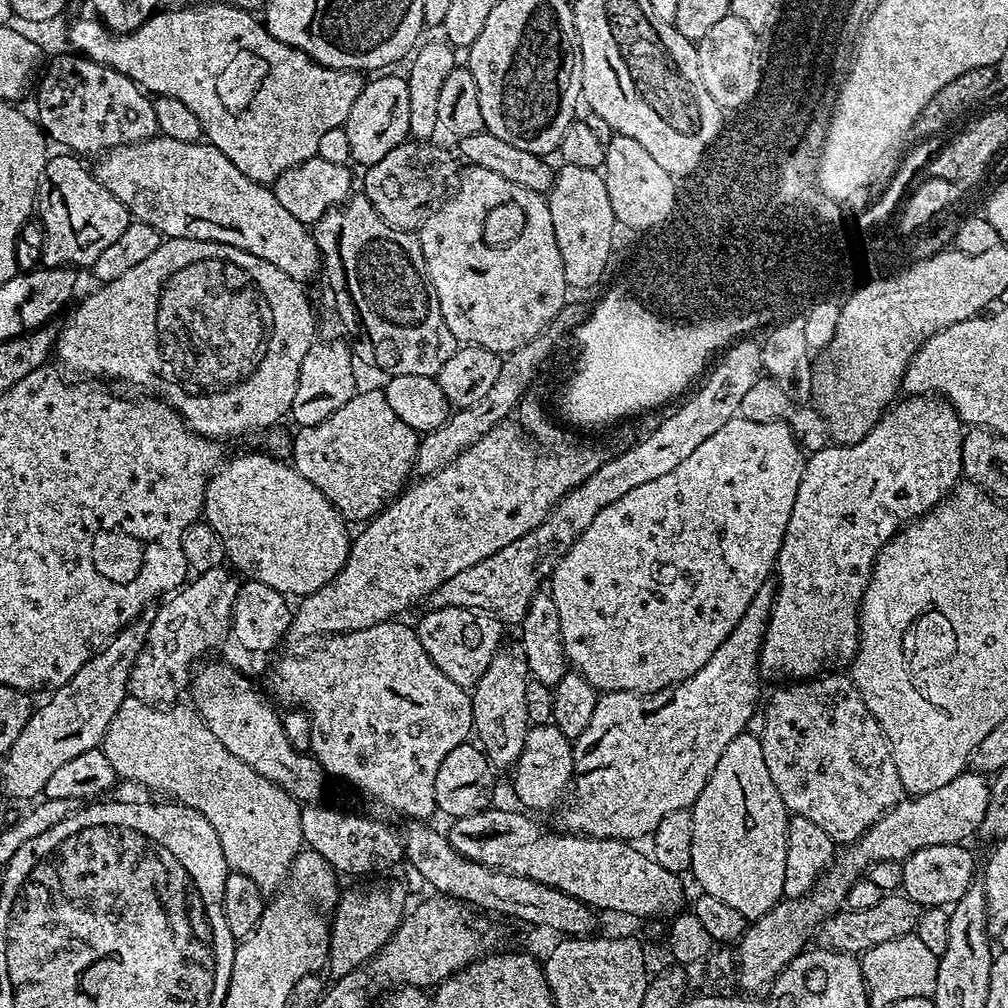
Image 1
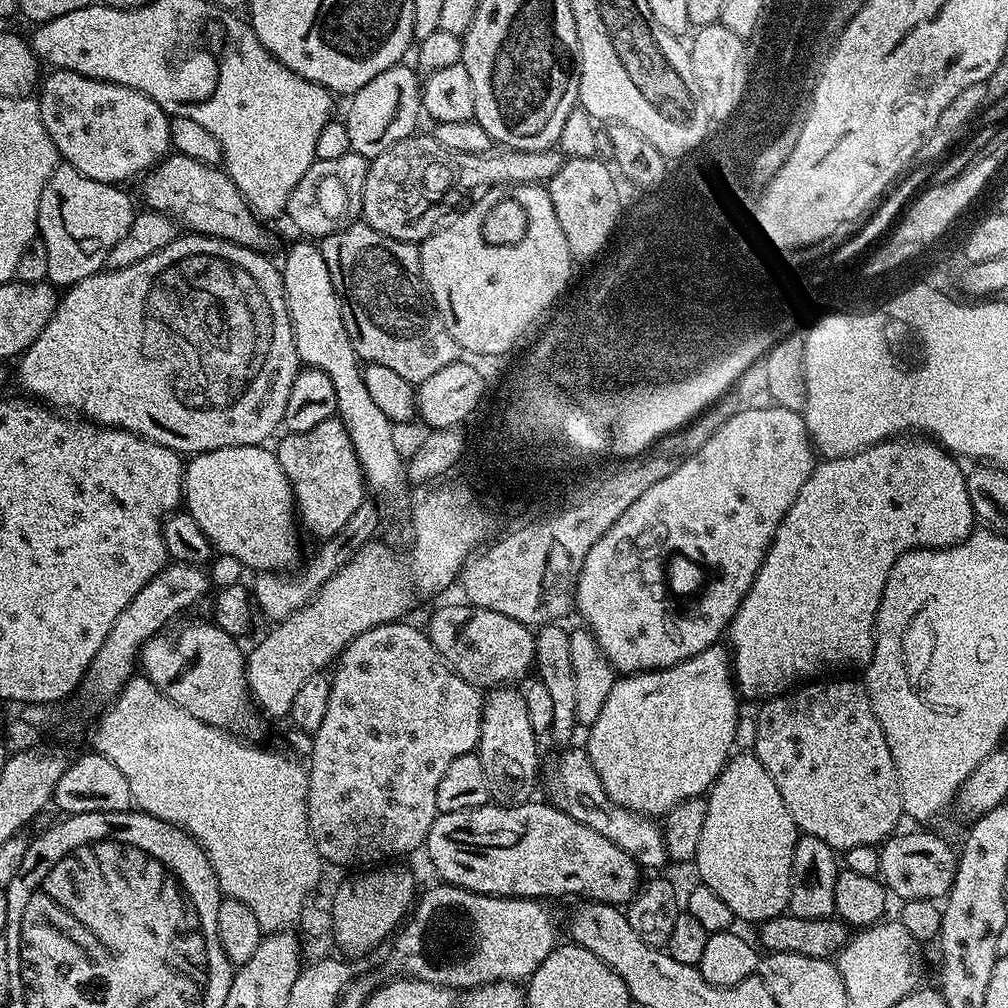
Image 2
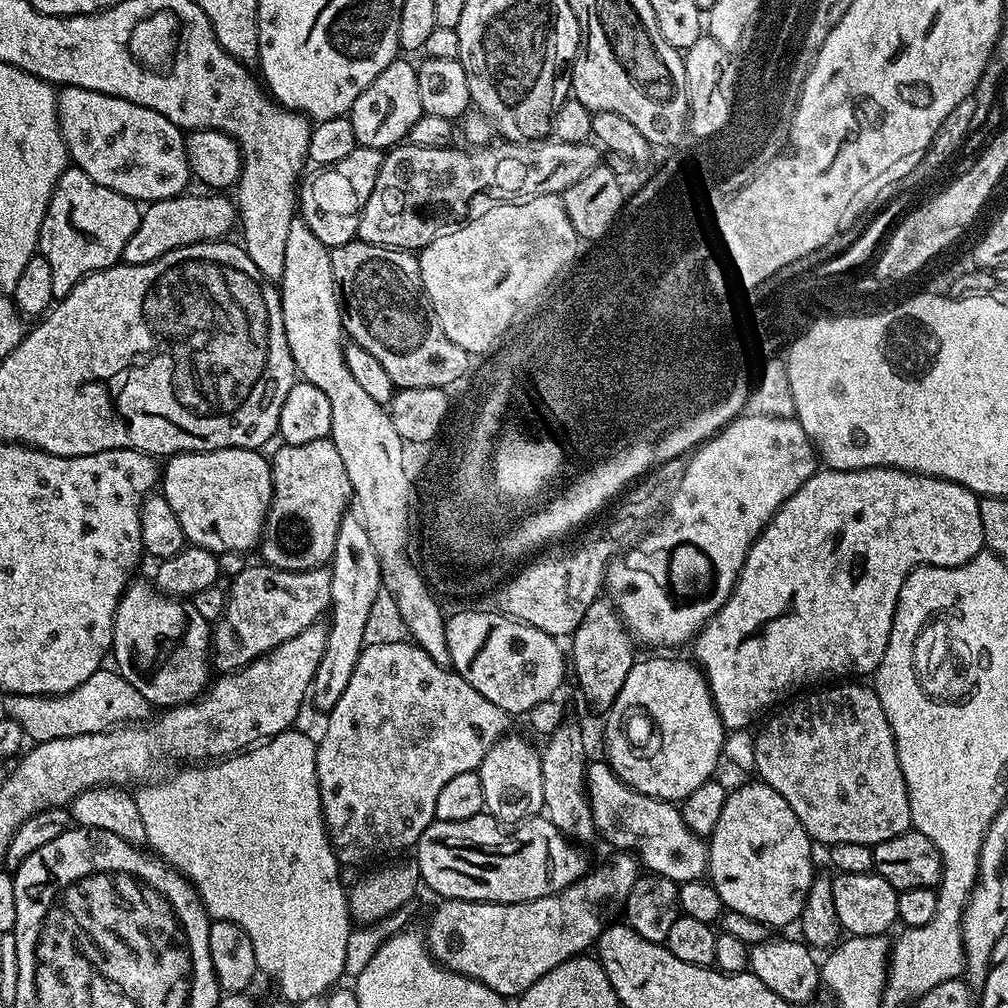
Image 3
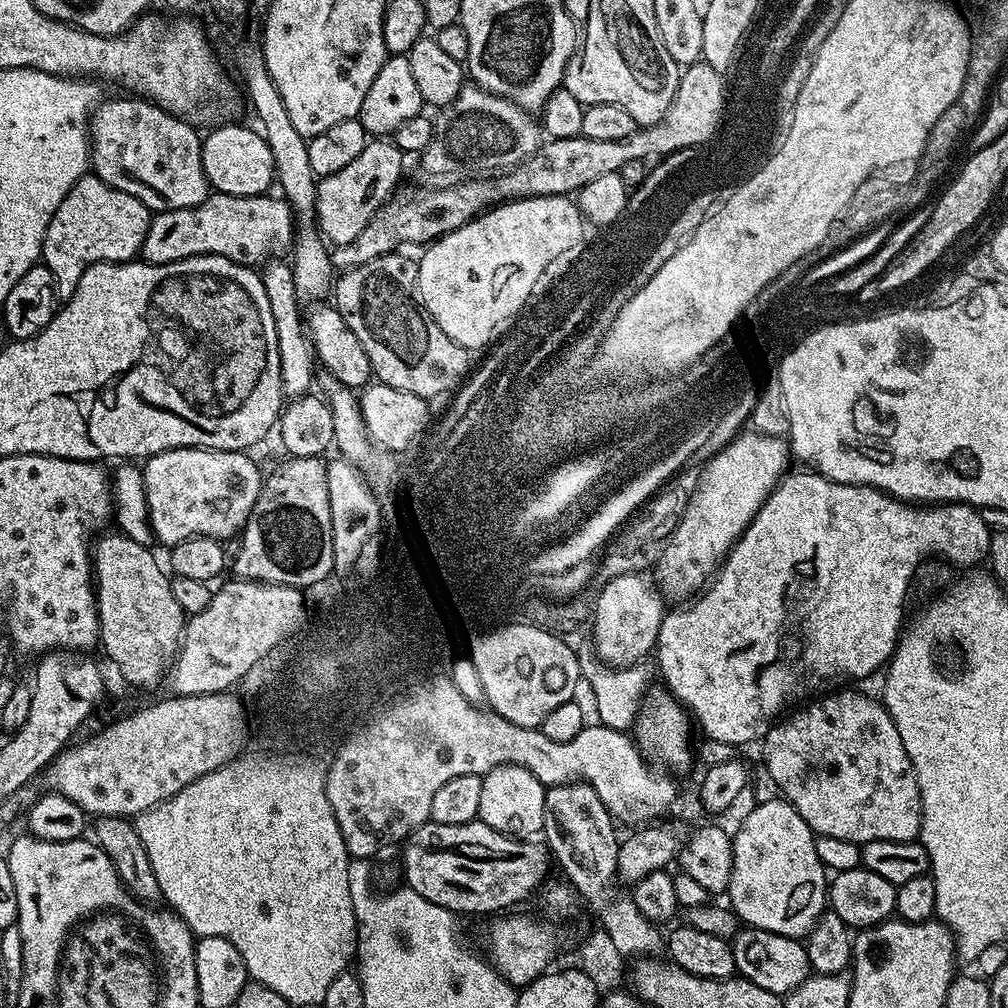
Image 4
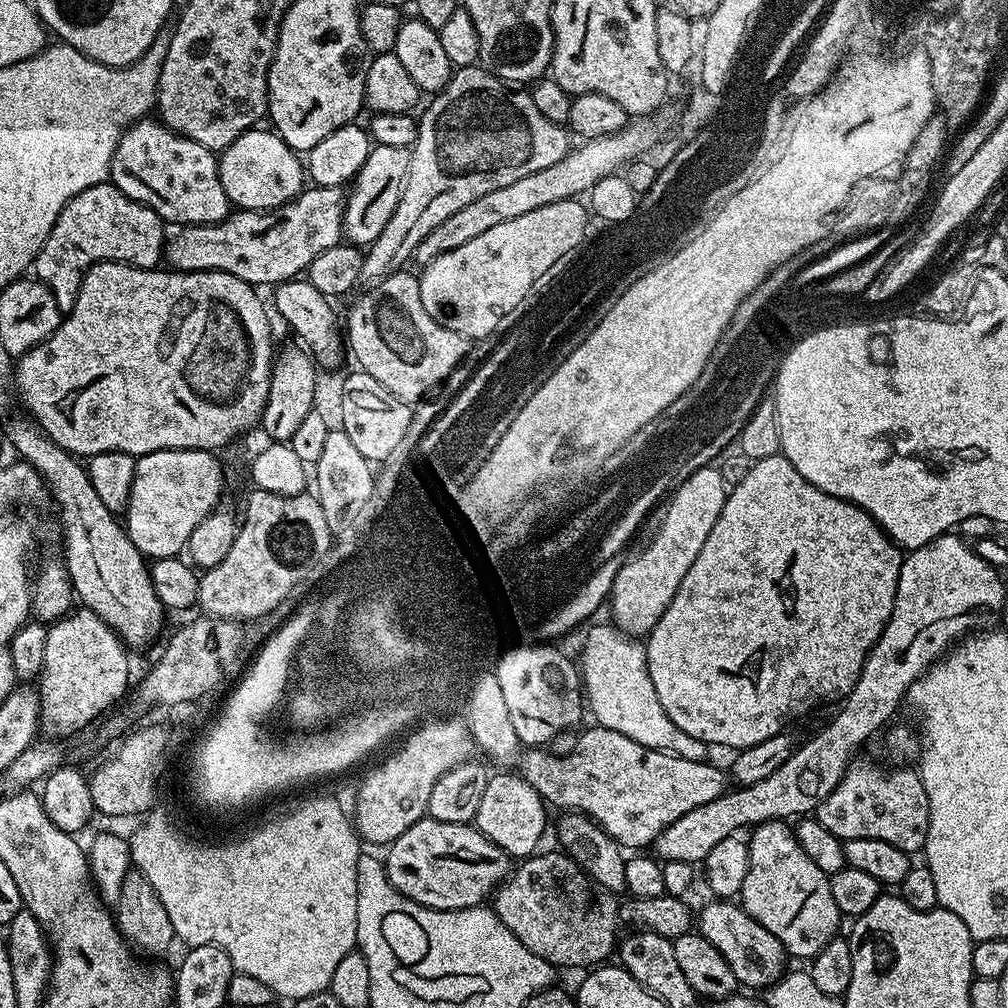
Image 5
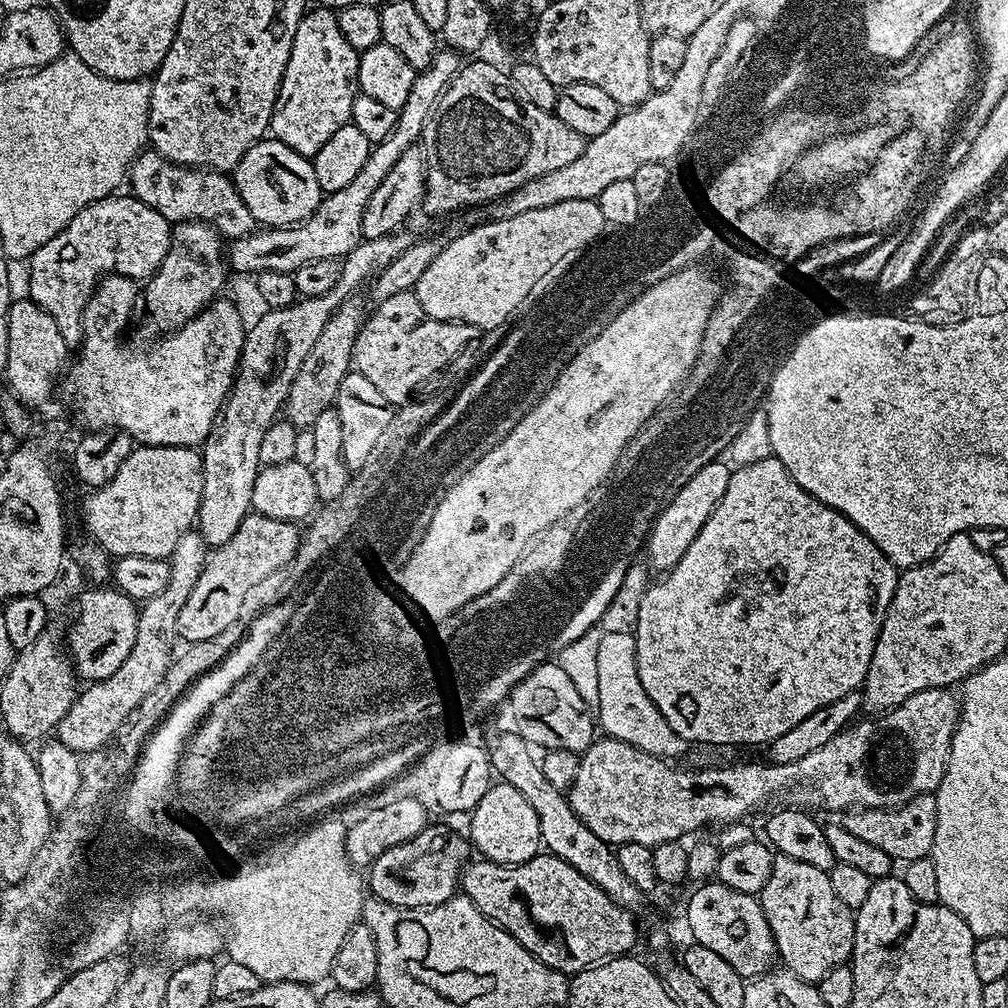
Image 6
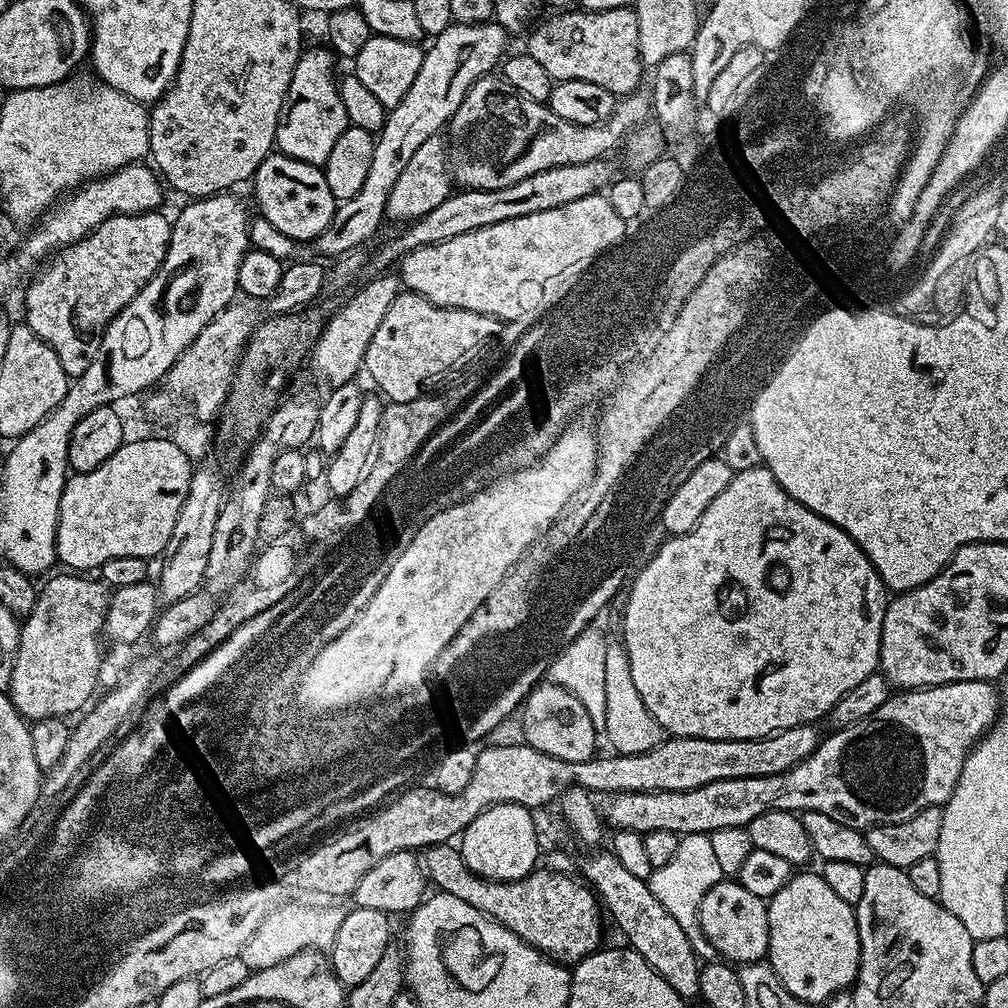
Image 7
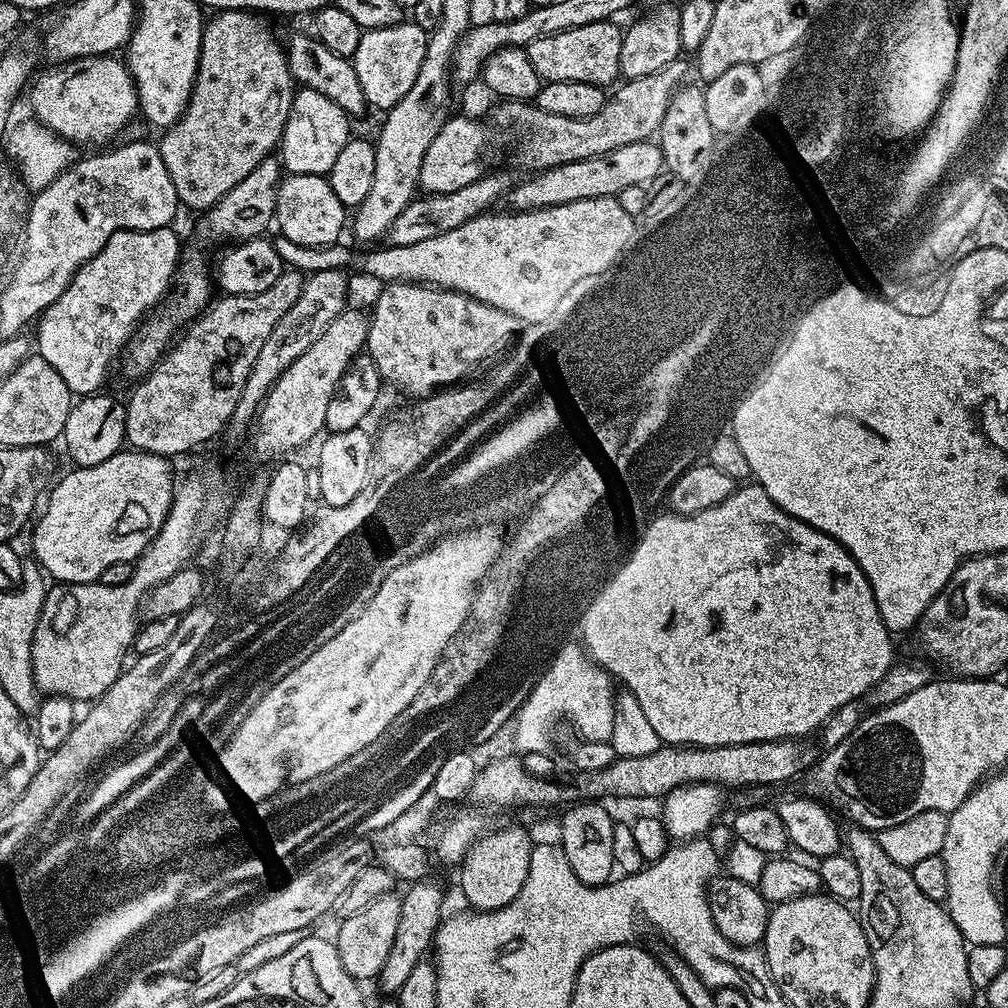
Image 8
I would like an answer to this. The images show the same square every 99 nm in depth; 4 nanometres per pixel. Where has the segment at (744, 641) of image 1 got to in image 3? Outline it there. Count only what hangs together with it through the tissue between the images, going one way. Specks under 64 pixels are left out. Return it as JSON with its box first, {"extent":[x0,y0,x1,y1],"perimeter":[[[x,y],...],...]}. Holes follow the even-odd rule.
{"extent":[604,654,726,800],"perimeter":[[[652,654],[649,660],[637,659],[612,709],[606,713],[604,752],[614,774],[635,790],[659,800],[685,800],[702,782],[717,775],[716,763],[722,760],[726,729],[712,701],[708,680],[691,659],[671,660],[668,654]]]}

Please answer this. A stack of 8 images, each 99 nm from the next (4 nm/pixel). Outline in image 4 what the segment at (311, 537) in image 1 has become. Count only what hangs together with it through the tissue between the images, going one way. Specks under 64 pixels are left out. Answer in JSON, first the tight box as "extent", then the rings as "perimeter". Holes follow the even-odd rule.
{"extent":[144,448,262,546],"perimeter":[[[175,448],[147,457],[144,469],[144,489],[148,503],[148,520],[157,541],[171,546],[195,536],[209,536],[225,542],[239,537],[260,493],[262,471],[244,452],[215,452],[213,448]]]}

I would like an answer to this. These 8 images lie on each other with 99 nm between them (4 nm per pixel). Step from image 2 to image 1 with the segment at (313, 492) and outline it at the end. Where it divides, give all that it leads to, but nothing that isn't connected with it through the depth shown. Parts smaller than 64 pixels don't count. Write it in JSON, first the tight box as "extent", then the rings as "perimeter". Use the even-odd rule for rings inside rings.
{"extent":[292,387,421,522],"perimeter":[[[379,387],[372,388],[369,392],[357,391],[350,402],[334,410],[330,418],[314,428],[300,428],[297,433],[292,436],[292,467],[298,470],[298,474],[302,474],[302,478],[314,482],[314,486],[318,486],[322,494],[326,494],[328,501],[348,522],[371,520],[409,483],[408,475],[413,475],[413,460],[421,439],[413,428],[406,426],[406,422],[398,418],[398,414],[394,414],[394,410],[390,410],[390,402],[386,402],[386,394]]]}

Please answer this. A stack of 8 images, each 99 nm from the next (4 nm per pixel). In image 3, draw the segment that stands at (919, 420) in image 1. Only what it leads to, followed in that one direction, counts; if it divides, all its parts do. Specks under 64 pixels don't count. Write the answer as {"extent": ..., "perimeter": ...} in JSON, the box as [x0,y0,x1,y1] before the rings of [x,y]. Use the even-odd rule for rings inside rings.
{"extent":[694,466,985,729],"perimeter":[[[824,466],[816,471],[772,515],[770,523],[761,530],[760,536],[749,548],[730,598],[705,622],[704,627],[694,637],[695,663],[708,680],[712,701],[725,729],[747,729],[751,720],[758,719],[760,715],[763,717],[769,709],[779,705],[791,688],[800,688],[803,684],[816,686],[821,682],[836,682],[841,678],[871,677],[882,662],[882,654],[886,654],[886,642],[890,642],[890,626],[894,622],[894,614],[900,601],[902,582],[906,582],[908,575],[916,568],[923,568],[925,564],[935,568],[957,568],[985,551],[980,501],[981,497],[966,486],[945,480],[942,476],[923,476],[921,472],[904,472],[900,468],[859,468],[853,472],[838,472],[834,468]]]}

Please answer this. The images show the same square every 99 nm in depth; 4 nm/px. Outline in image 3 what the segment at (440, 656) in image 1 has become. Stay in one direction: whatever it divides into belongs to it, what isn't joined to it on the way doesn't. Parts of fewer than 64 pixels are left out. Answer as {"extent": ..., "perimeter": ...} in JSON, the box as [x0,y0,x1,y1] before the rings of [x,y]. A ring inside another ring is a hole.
{"extent":[446,610,566,714],"perimeter":[[[499,610],[456,612],[453,616],[449,615],[446,620],[446,644],[450,646],[451,667],[456,673],[466,682],[470,682],[470,686],[474,686],[474,690],[478,690],[482,698],[490,698],[494,706],[509,714],[527,714],[538,703],[553,699],[564,680],[566,652],[556,645],[559,644],[557,637],[524,624],[521,620],[513,620]]]}

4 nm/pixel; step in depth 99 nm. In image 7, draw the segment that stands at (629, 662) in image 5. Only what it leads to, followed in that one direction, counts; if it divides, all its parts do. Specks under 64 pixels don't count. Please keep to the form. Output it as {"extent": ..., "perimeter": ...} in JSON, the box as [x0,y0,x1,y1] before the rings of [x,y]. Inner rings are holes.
{"extent":[603,642,666,755],"perimeter":[[[618,642],[609,643],[605,661],[605,691],[606,691],[606,722],[603,733],[606,734],[611,748],[619,755],[644,753],[653,749],[666,738],[666,733],[660,723],[650,714],[637,686],[630,675],[628,654],[623,645]]]}

